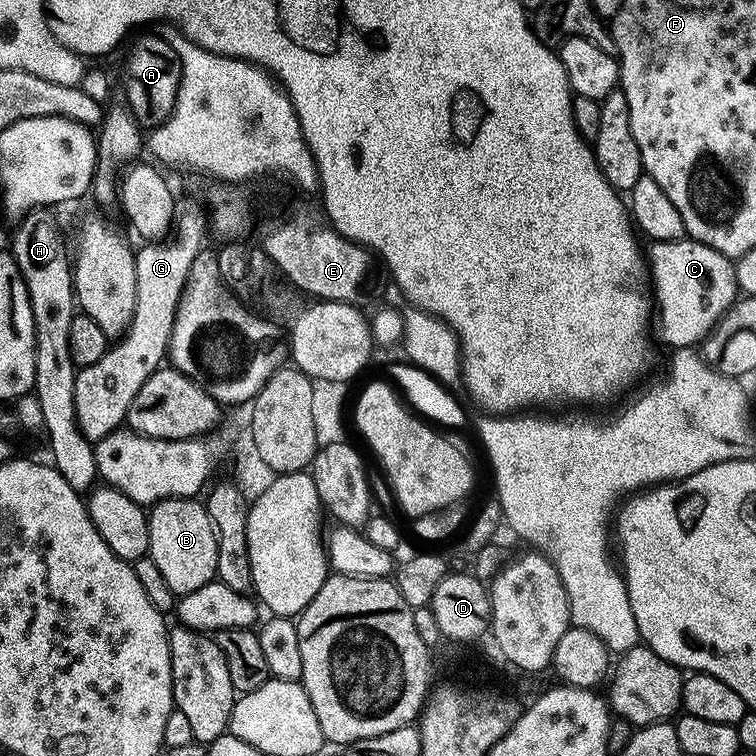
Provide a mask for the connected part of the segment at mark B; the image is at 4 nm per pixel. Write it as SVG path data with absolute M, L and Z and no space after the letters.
M173 498L156 502L148 512L148 529L148 556L154 566L158 566L162 578L166 578L166 586L170 586L177 597L190 594L198 590L198 586L206 586L216 579L218 542L208 517L208 509L199 499Z

